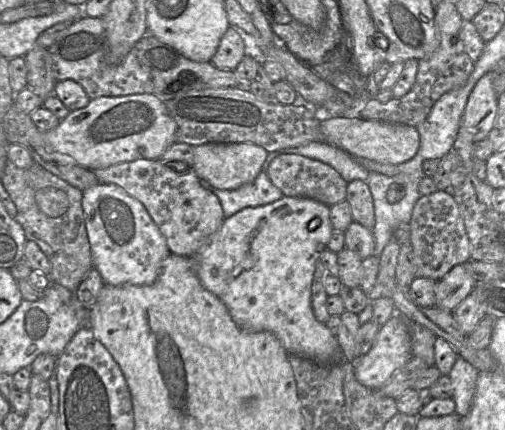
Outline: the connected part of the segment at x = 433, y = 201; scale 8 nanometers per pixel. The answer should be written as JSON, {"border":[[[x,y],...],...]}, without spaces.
{"border":[[[437,190],[417,200],[409,222],[409,234],[415,278],[423,277],[438,281],[455,265],[471,259],[464,220],[451,191]]]}

